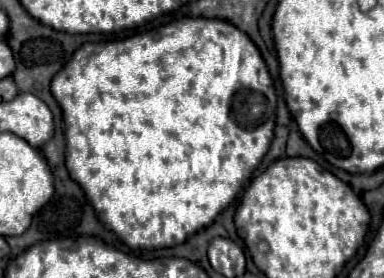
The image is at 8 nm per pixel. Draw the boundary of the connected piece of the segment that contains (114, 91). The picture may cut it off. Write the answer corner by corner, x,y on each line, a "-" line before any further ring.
182,18
182,20
178,20
178,22
172,22
172,24
168,24
166,28
162,28
162,32
158,34
158,38
154,36
154,34
136,34
136,36
128,36
128,38
124,38
124,40
114,40
114,42
102,42
102,50
94,50
94,46
82,46
80,50
76,50
74,52
74,56
72,56
72,60
52,78
52,94
54,94
54,98
58,100
58,104
62,106
62,112
64,112
64,126
66,126
66,168
68,168
68,172
70,172
70,178
76,182
76,184
80,184
80,188
84,190
84,194
86,194
86,198
90,200
90,204
94,206
94,212
96,212
96,216
98,216
98,220
108,228
108,230
112,230
126,246
130,246
130,248
140,248
140,250
160,250
160,248
172,248
172,246
180,246
182,242
186,242
186,238
188,236
192,236
192,234
196,234
196,232
200,232
202,228
206,228
206,226
210,226
212,222
214,222
214,218
238,196
238,192
246,186
246,182
252,178
252,172
254,172
254,168
260,164
260,160
262,160
262,156
268,152
268,148
270,148
270,142
272,142
272,134
274,134
274,112
276,112
276,96
274,96
274,88
272,88
272,80
270,80
270,74
268,74
268,68
266,68
266,64
264,64
264,60
262,60
262,56
260,56
260,52
258,52
258,48
254,46
254,42
242,32
242,30
238,30
236,26
232,26
230,22
226,22
226,20
208,20
208,18

